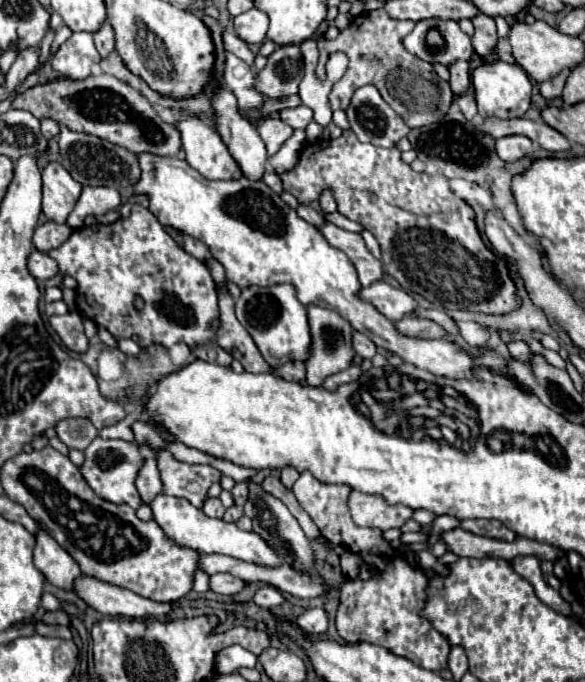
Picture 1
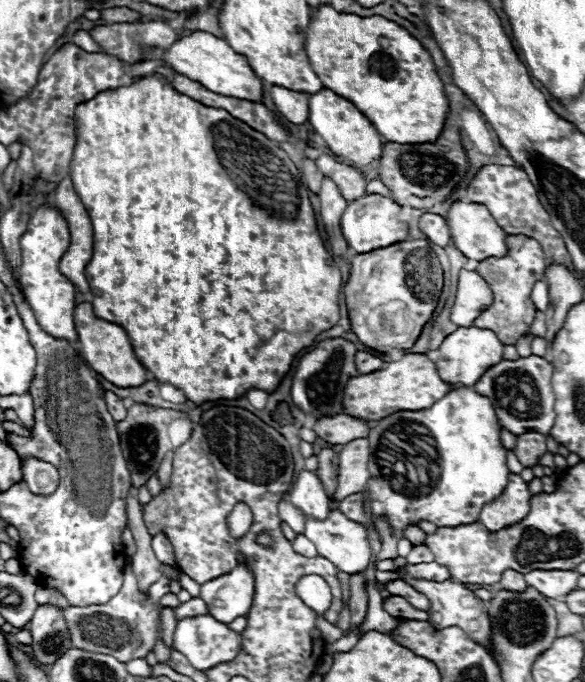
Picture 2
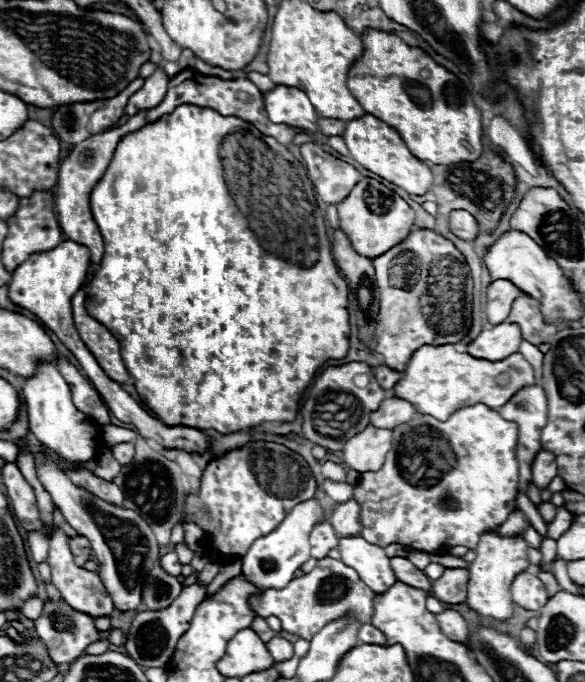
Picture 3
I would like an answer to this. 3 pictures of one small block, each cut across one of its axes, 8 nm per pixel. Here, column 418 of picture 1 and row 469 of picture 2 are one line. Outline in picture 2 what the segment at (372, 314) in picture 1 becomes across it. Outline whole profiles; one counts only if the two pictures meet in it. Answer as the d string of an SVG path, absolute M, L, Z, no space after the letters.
M358 438L342 446L338 468L338 488L334 500L344 500L350 494L362 492L370 478L370 442L368 438Z

